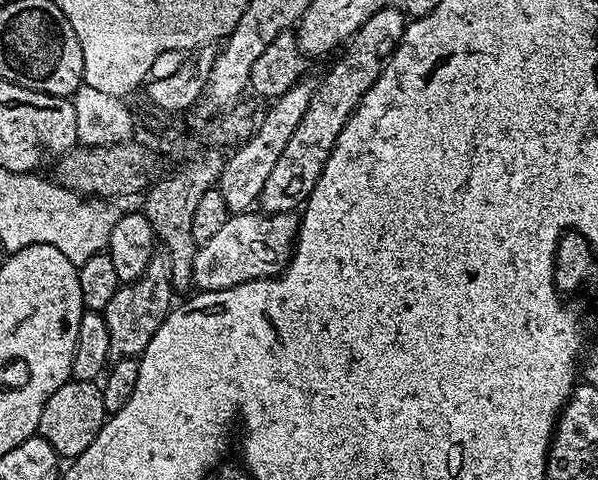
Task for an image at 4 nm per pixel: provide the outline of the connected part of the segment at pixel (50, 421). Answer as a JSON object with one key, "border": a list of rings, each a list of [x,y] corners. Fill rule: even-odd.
{"border":[[[74,378],[50,391],[48,404],[42,406],[36,430],[41,437],[50,441],[54,450],[63,459],[73,460],[84,452],[84,448],[88,448],[88,444],[92,444],[92,440],[96,440],[107,417],[101,385],[97,381],[89,382]]]}

